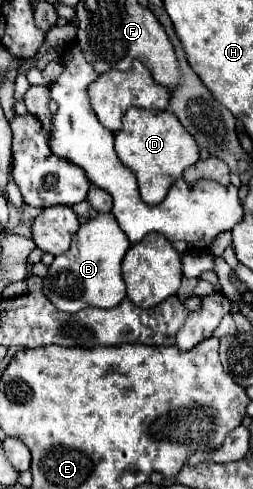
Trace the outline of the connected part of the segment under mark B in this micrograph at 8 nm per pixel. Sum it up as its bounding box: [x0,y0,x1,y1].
[44,214,130,312]

